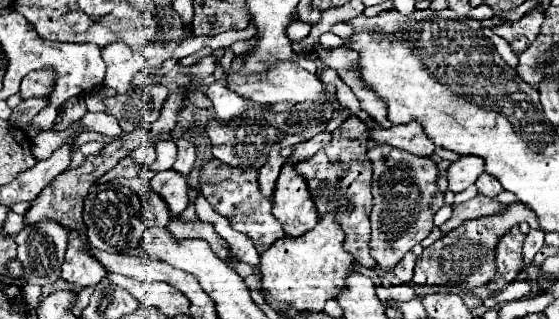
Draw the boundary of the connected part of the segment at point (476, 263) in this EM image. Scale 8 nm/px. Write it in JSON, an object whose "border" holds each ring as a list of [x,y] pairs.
{"border":[[[522,202],[510,204],[502,216],[488,216],[486,220],[472,220],[462,224],[462,228],[454,230],[450,236],[436,240],[430,248],[424,248],[422,256],[416,260],[416,272],[412,282],[428,286],[464,286],[466,290],[486,286],[494,276],[494,244],[498,244],[506,228],[512,228],[520,222],[528,222],[534,230],[540,228],[536,214]]]}

